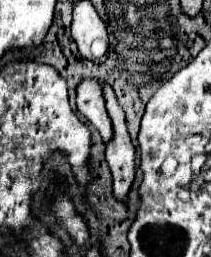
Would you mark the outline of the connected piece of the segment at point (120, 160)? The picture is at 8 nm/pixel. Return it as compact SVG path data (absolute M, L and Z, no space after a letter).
M100 82L102 94L104 94L104 102L106 102L106 110L108 116L112 120L112 128L114 128L114 136L110 142L106 142L106 162L110 166L112 172L112 182L114 182L114 196L118 200L124 200L130 184L134 180L134 146L130 142L128 130L126 130L126 120L124 120L124 110L116 100L116 94L112 90L110 84Z

